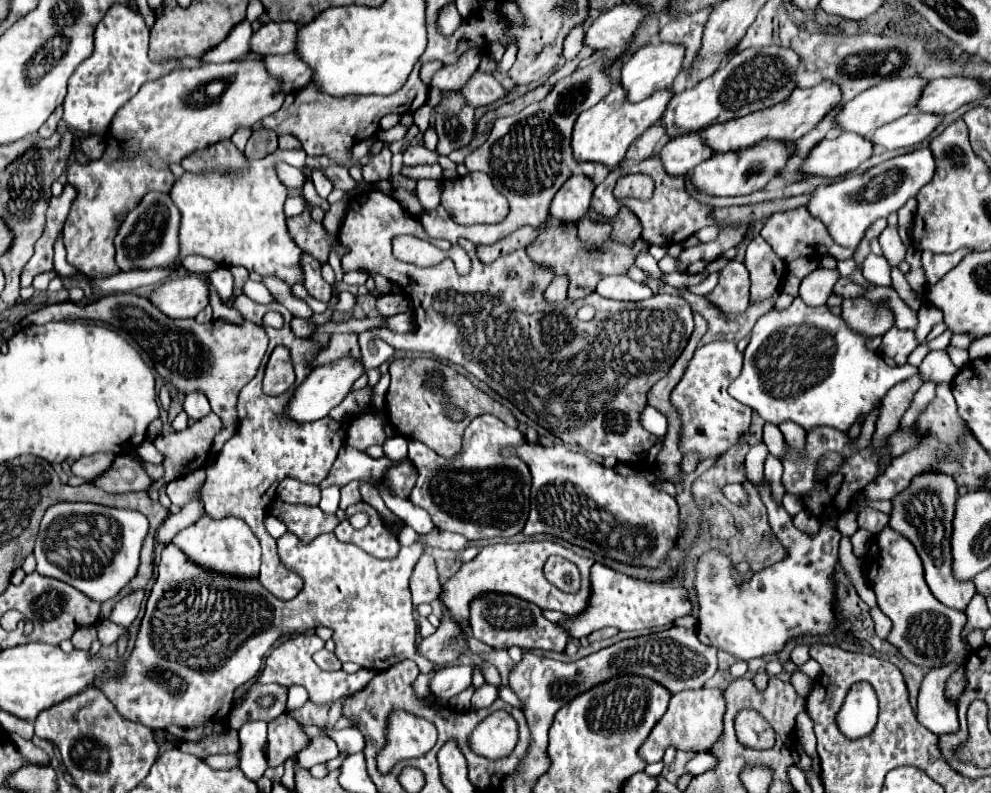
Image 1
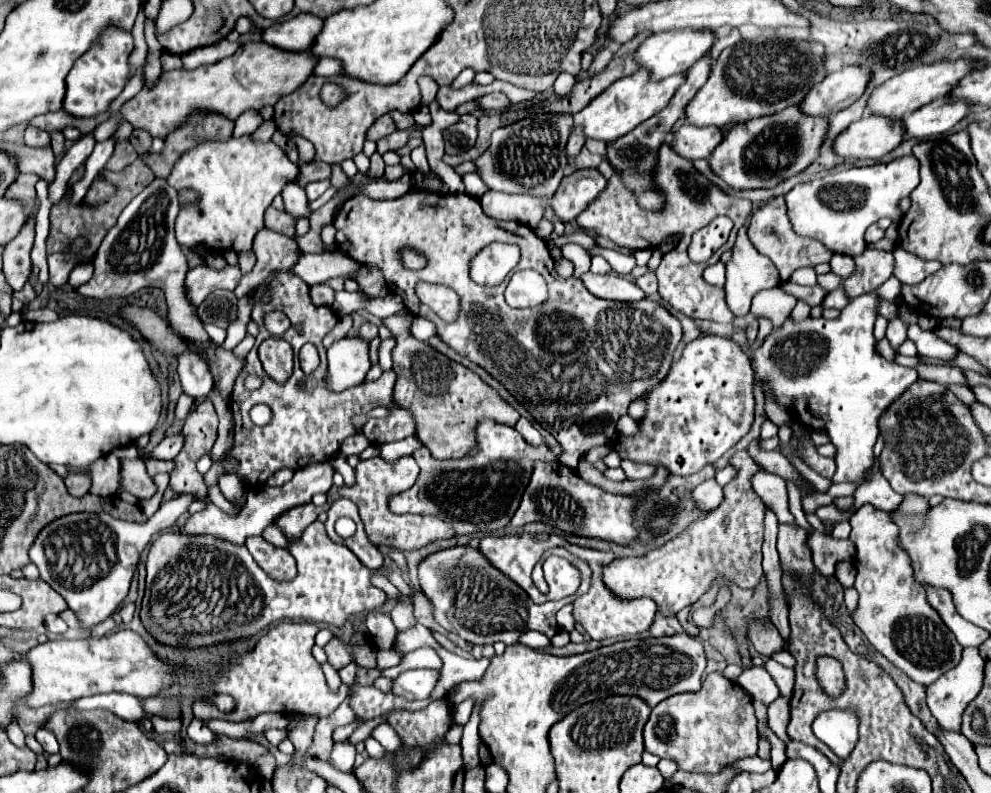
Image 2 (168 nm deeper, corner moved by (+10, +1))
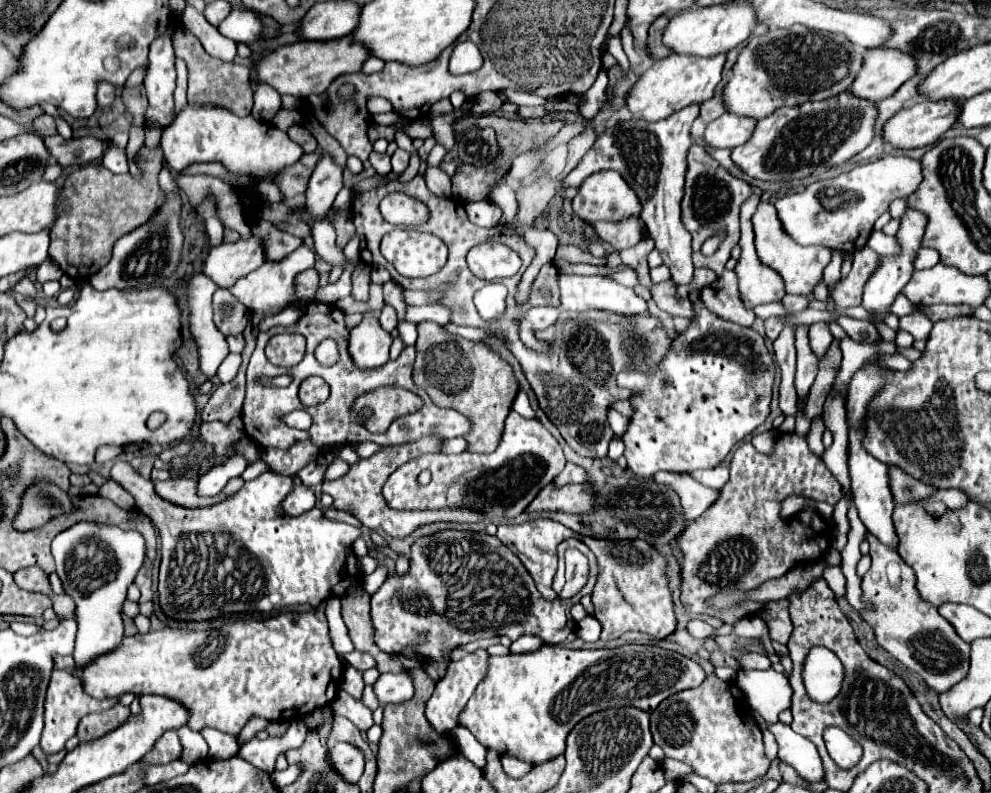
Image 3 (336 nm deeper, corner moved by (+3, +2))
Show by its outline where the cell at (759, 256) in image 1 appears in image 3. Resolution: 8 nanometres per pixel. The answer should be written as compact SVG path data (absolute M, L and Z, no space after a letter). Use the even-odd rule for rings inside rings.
M753 187L753 195L749 195L749 199L741 205L741 241L739 241L739 245L741 245L743 253L741 253L741 259L739 259L737 267L735 267L735 273L739 275L739 291L741 291L743 301L745 301L747 307L757 307L757 305L761 305L761 303L781 301L783 295L785 295L785 289L783 289L783 283L781 283L779 275L777 275L773 269L769 269L767 265L763 265L763 263L759 261L759 257L757 257L757 251L755 251L755 241L753 241L755 235L753 235L751 217L753 217L753 213L755 213L761 197L763 197L763 191L757 189L757 187Z

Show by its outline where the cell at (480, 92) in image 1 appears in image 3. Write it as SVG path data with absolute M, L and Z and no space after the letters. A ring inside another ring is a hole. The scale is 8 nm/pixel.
M520 106L519 115L521 115L521 117L525 117L525 119L541 119L546 115L546 110L542 106Z

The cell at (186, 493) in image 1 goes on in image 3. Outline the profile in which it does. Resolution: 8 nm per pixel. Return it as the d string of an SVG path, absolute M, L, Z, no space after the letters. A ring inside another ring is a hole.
M295 479L295 487L293 487L293 491L287 495L287 499L283 501L281 507L283 507L283 511L287 511L289 515L301 515L303 511L313 509L315 503L317 503L315 493L313 493L307 485L303 485L299 479Z

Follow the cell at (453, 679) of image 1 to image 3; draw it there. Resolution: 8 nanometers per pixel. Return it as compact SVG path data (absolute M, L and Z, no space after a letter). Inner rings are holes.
M381 673L373 683L373 691L381 705L403 703L413 697L413 681L405 673Z

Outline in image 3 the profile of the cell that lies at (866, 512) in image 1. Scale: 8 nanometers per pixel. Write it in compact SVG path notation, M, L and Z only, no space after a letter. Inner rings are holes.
M767 431L767 433L761 433L757 437L751 439L753 447L759 451L759 453L771 453L773 449L773 441L775 441L775 431Z

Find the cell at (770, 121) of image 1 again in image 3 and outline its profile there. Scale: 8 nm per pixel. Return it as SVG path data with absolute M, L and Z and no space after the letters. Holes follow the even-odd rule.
M869 49L865 63L851 85L851 93L861 99L881 101L891 97L905 81L915 77L917 59L897 49Z

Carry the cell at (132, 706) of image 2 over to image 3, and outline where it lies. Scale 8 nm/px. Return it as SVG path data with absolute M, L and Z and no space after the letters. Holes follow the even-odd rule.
M55 669L53 675L51 675L51 683L49 683L49 689L47 689L47 701L45 701L45 729L41 733L43 753L51 755L51 753L61 751L65 747L65 741L75 735L77 725L79 725L83 715L99 713L99 711L105 711L105 709L109 709L109 703L89 697L83 691L77 675L65 671L65 669Z

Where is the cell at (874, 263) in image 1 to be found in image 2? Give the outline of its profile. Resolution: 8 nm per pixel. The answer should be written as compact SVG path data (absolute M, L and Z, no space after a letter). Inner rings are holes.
M912 154L896 158L888 164L878 162L862 168L848 168L806 184L796 184L786 194L788 216L800 236L816 238L828 250L854 258L866 250L864 232L870 224L880 218L900 222L902 212L898 202L908 196L918 182L918 160Z

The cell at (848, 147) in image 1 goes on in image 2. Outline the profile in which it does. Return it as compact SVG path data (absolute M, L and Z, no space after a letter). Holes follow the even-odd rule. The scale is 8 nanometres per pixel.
M864 116L840 132L832 148L842 160L878 160L904 140L904 128L898 120L884 116Z

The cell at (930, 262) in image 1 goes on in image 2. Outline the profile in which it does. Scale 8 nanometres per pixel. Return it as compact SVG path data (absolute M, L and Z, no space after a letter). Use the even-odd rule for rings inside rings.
M894 248L894 260L896 260L894 276L902 284L918 284L926 276L930 276L930 274L938 272L938 268L942 268L942 264L938 264L938 260L922 260L902 248Z

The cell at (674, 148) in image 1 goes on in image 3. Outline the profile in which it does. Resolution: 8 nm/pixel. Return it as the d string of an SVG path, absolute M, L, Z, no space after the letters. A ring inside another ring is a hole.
M725 113L719 119L711 121L703 133L707 145L711 147L737 147L751 139L757 121L749 117L739 117L733 113Z

